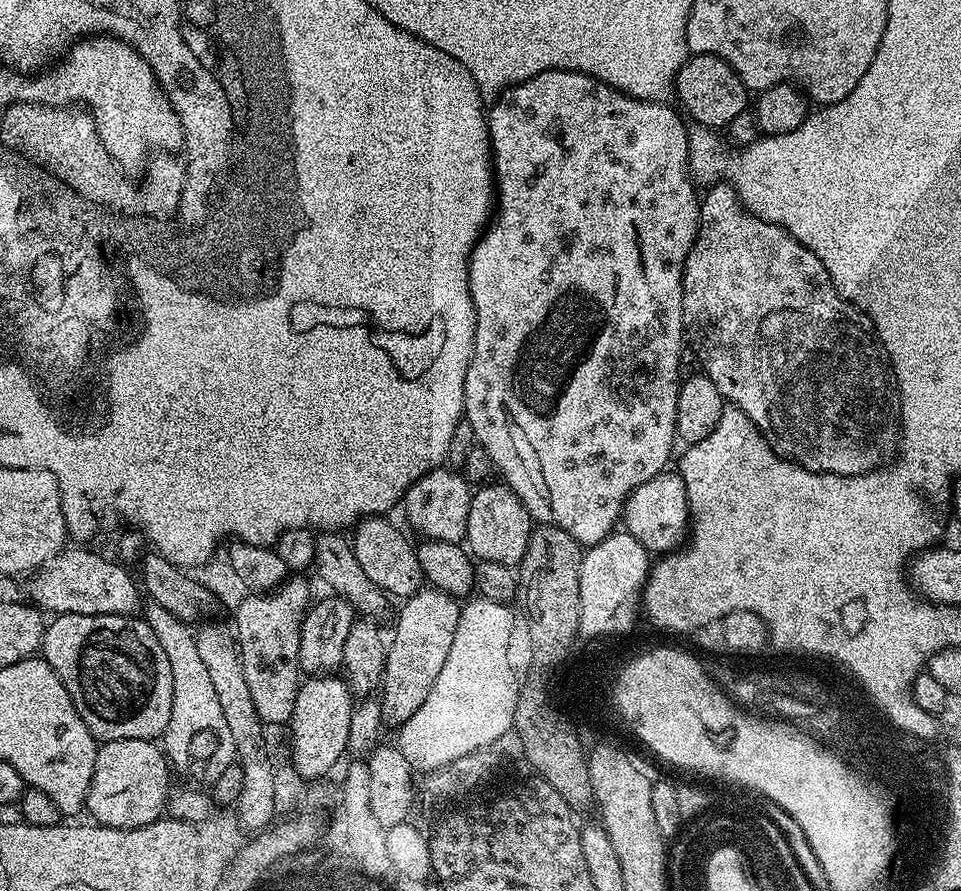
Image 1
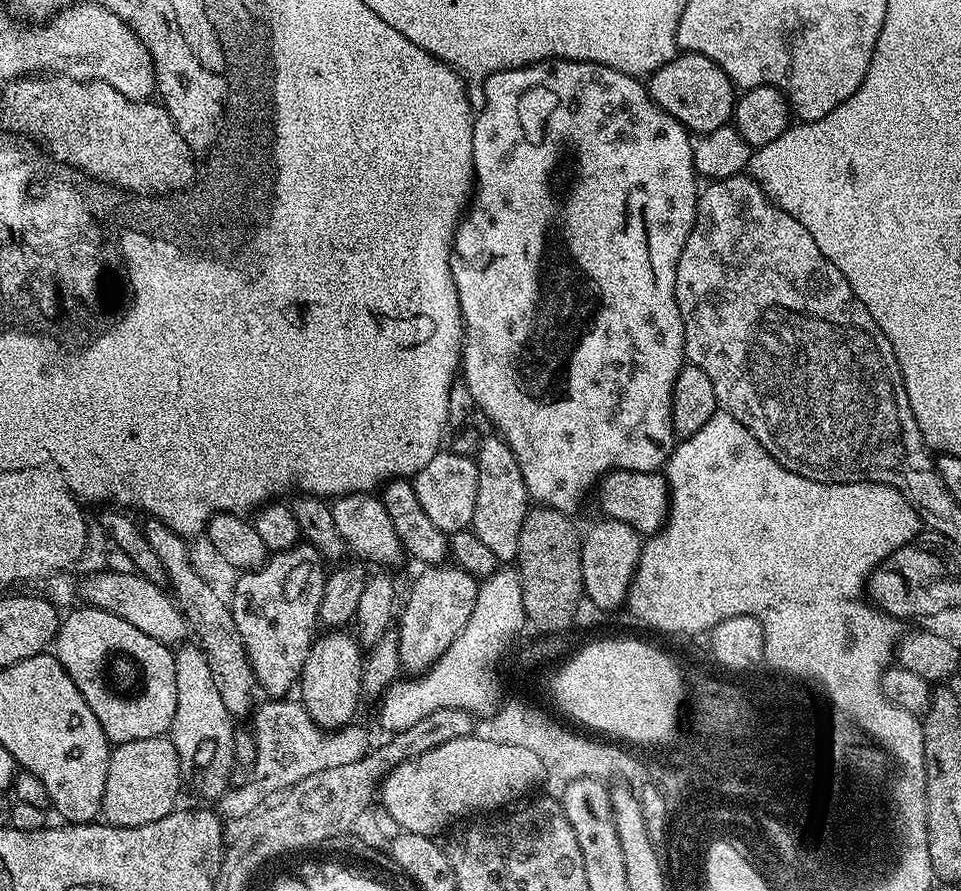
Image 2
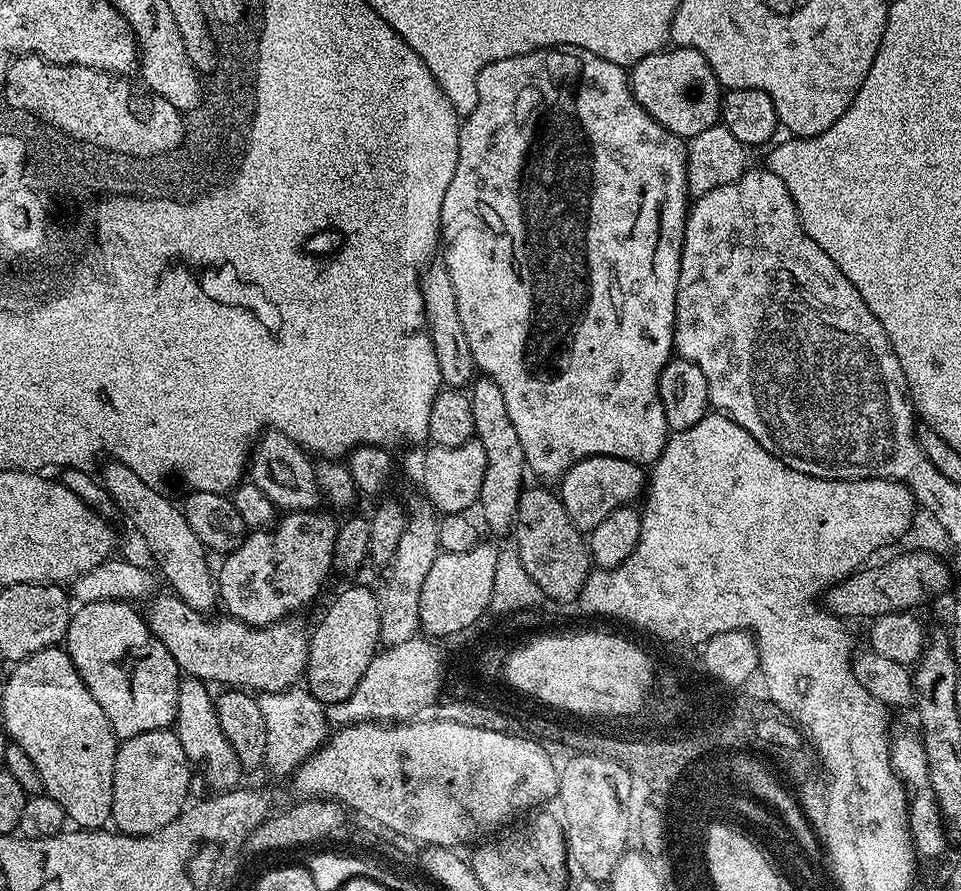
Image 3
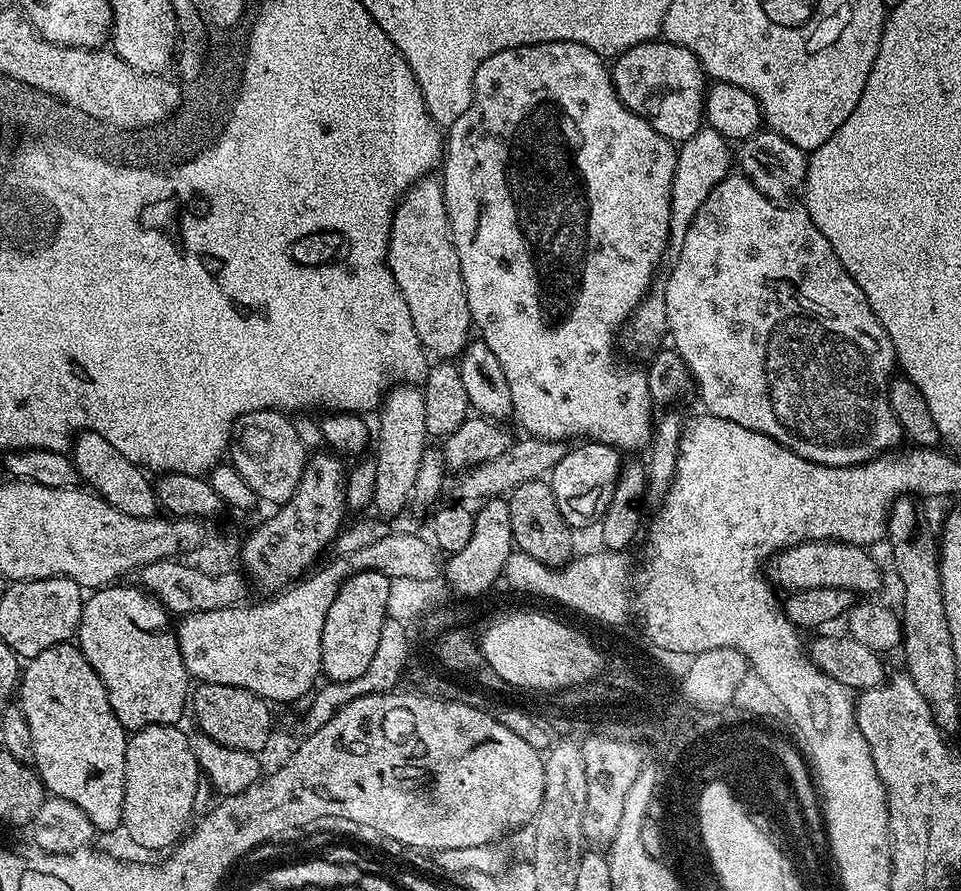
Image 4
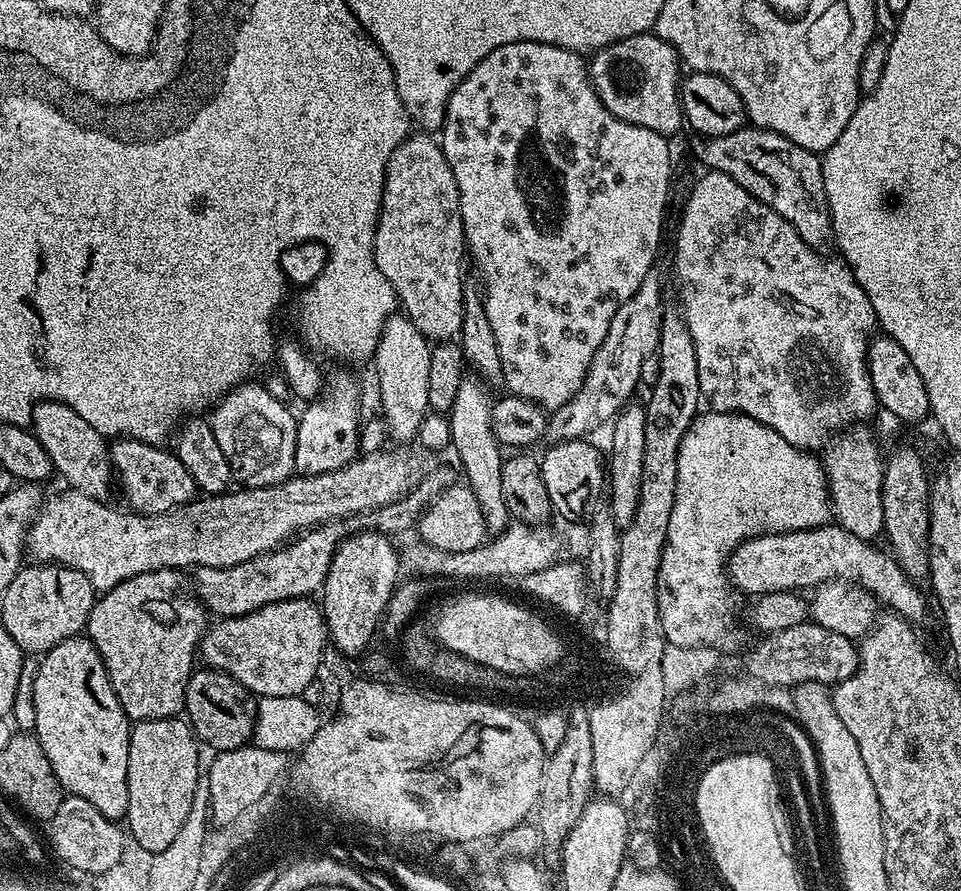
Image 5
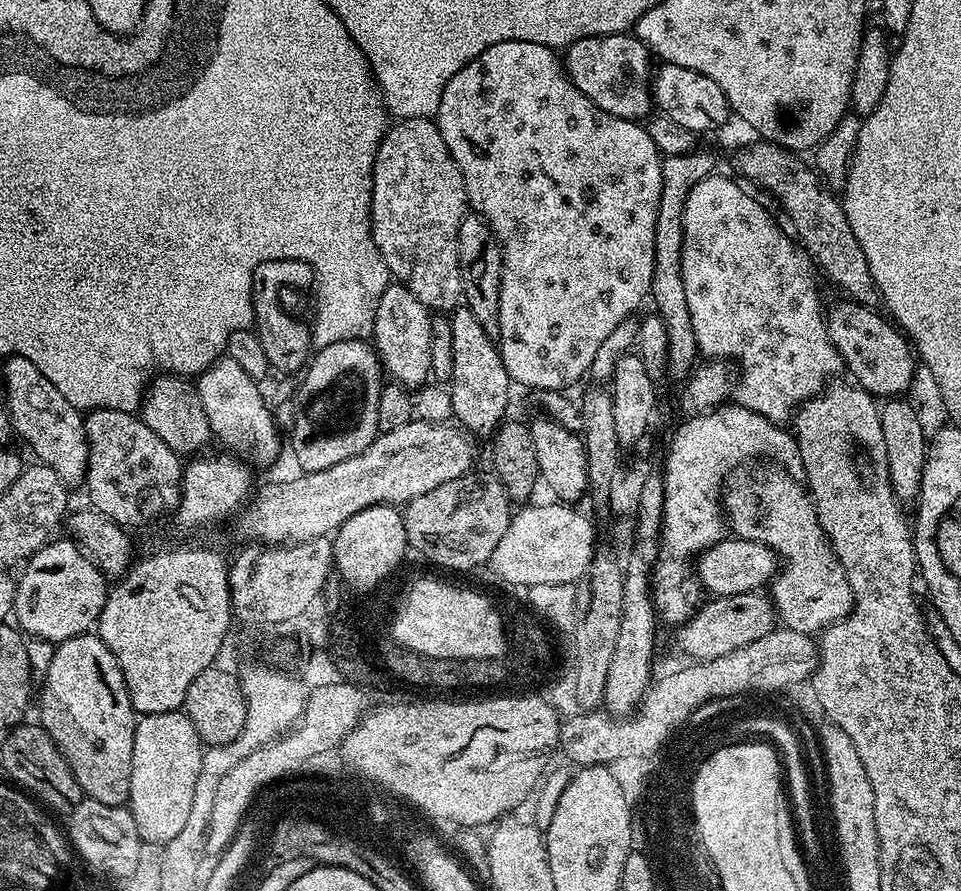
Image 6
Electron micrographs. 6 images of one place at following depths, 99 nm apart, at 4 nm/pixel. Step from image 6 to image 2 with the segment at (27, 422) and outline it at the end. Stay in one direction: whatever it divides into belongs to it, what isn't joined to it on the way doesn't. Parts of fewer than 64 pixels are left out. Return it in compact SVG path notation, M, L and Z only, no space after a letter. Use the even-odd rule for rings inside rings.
M145 519L142 527L146 542L150 542L150 550L158 554L158 562L162 562L164 575L170 587L171 595L180 611L184 613L184 620L188 624L188 631L194 637L195 643L204 651L204 656L210 662L210 674L214 678L214 686L218 689L222 703L233 718L240 718L253 711L252 688L254 692L254 677L252 667L248 661L248 652L244 649L242 634L238 634L238 626L234 626L234 614L229 601L216 593L216 588L192 565L192 556L188 553L189 541L178 535L162 520Z

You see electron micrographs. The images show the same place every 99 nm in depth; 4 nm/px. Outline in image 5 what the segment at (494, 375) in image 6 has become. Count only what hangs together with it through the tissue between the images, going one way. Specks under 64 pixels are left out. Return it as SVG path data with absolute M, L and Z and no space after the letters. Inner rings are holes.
M475 374L465 375L464 381L458 386L458 398L454 398L454 406L448 416L452 431L451 447L456 448L460 460L464 463L464 472L468 475L467 487L472 489L478 498L478 506L482 506L485 525L493 533L499 534L508 527L510 517L506 498L502 494L502 446L496 441L492 429L492 406L494 396L491 396L489 385L485 384Z

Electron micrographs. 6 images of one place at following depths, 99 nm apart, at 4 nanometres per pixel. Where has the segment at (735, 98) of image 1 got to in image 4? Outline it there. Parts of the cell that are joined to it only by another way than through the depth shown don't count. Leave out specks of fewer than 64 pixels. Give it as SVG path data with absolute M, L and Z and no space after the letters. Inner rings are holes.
M663 38L647 40L615 57L611 61L610 71L612 85L619 100L634 114L650 122L650 126L654 126L654 130L658 130L658 134L662 134L667 140L673 142L688 140L705 123L706 73L698 58L690 50L677 44L670 44Z

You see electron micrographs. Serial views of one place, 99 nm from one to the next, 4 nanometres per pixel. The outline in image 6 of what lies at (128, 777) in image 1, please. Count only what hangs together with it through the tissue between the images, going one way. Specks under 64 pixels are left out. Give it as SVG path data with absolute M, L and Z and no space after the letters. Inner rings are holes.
M183 710L141 715L137 719L127 807L145 845L166 845L178 838L186 826L190 805L194 803L194 786L198 786L198 770L202 770L204 749L194 722L190 722Z

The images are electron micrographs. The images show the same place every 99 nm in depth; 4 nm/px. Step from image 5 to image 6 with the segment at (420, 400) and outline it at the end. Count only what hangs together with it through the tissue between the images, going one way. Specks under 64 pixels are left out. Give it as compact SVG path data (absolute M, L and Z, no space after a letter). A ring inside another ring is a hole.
M399 282L389 283L379 298L378 311L374 318L372 345L380 359L383 371L395 383L409 390L423 387L431 377L430 338L432 337L432 319L426 309L410 290Z

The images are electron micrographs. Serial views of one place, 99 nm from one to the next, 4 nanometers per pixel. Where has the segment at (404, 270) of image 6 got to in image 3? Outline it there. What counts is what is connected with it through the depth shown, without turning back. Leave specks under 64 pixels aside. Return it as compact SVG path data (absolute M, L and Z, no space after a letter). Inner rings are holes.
M436 266L423 273L420 293L424 299L424 318L426 331L432 340L434 354L438 358L441 385L449 388L467 389L471 385L478 369L474 354L470 354L470 342L466 342L466 330L462 330L462 318L458 318L458 302L450 274L443 266Z

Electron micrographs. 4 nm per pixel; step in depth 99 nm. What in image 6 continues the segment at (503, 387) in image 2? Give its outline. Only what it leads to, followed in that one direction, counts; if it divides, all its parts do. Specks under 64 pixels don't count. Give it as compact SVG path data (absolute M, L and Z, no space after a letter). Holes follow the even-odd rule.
M498 42L494 46L490 46L486 50L482 50L482 54L478 54L478 58L474 58L470 62L466 62L466 66L462 66L462 70L458 70L458 74L454 74L454 78L450 78L450 82L446 82L446 86L442 90L442 102L438 106L434 117L436 125L440 127L442 138L446 142L448 152L454 158L454 162L460 168L460 173L464 179L464 188L468 192L468 203L471 211L475 215L483 218L487 224L492 227L492 233L496 236L496 241L500 243L500 250L504 265L500 271L500 297L498 298L498 347L500 357L506 366L506 374L512 379L513 385L521 384L524 388L535 390L537 388L554 388L557 390L568 390L568 387L579 378L580 375L587 373L591 369L594 362L594 354L598 354L598 346L602 346L602 342L606 342L606 337L612 333L614 326L618 326L623 320L629 319L633 315L632 311L639 306L643 300L652 291L652 279L654 278L654 222L658 214L658 198L662 194L662 166L660 161L662 155L658 146L654 144L643 123L635 120L627 120L626 118L618 118L614 114L606 114L598 106L594 106L594 102L590 102L590 98L586 98L586 94L582 94L582 90L578 90L570 82L567 72L562 67L562 60L553 49L542 46L538 42Z

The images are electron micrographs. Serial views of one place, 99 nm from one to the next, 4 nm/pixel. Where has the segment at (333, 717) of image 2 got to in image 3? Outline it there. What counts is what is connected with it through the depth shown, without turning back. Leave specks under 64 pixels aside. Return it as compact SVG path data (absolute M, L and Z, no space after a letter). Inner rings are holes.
M348 588L345 592L340 592L336 596L336 601L329 606L324 612L324 617L316 624L316 629L311 629L308 637L308 667L306 669L306 688L312 692L314 698L321 701L325 706L333 704L334 702L342 702L346 698L350 698L350 694L354 694L354 686L358 686L358 682L362 682L362 674L366 674L366 666L370 666L370 662L376 657L378 649L381 647L379 636L379 620L380 620L380 605L381 601L378 599L377 593L374 594L368 588Z

